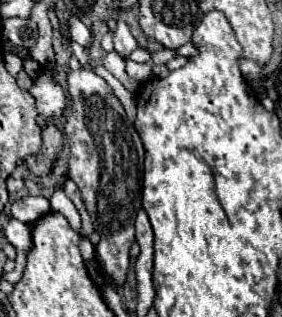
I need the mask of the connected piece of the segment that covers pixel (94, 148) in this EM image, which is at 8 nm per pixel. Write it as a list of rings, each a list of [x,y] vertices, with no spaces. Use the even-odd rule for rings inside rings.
[[[91,68],[71,70],[67,76],[71,114],[65,124],[69,138],[69,178],[79,186],[95,232],[101,236],[95,260],[117,286],[127,284],[129,250],[135,242],[135,216],[141,210],[143,146],[123,106],[107,82]]]

